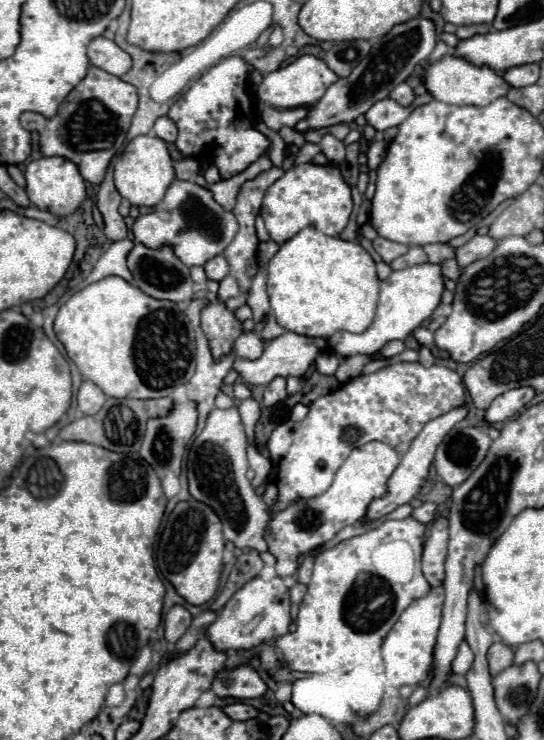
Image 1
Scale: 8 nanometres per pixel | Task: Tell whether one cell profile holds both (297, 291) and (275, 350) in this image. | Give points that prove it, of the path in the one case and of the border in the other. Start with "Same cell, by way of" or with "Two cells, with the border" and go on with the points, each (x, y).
Two cells, with the border (285, 331), (292, 331), (292, 333), (297, 333), (298, 335), (305, 335), (308, 337), (327, 338)

